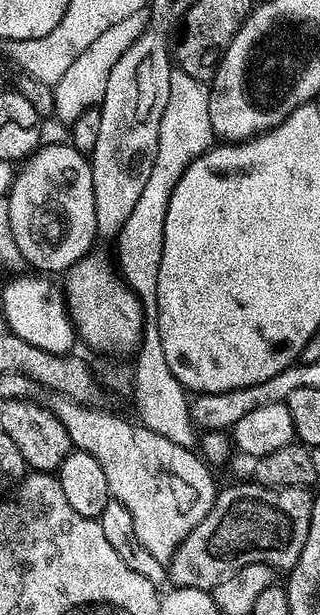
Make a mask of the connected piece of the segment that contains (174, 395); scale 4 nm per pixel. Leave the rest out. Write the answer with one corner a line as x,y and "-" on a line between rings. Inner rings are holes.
174,67
171,71
171,90
163,117
159,121
159,141
156,147
151,174
144,184
144,191
128,215
127,221
116,236
118,259
116,267
127,287
133,291
142,305
145,328
136,352
133,354
132,389
134,385
134,405
138,408
137,420
144,427
180,443
186,449
196,445
195,426
190,419
190,401
187,390
172,375
168,359
164,359
164,343
160,343
158,330
158,292
156,282
160,280
160,255
164,255
164,219
168,215
168,199
184,171
195,159
215,144
212,115
208,115
210,91
206,87
192,87
190,76
-
194,88
194,89
190,89
-
134,373
134,377
133,377

